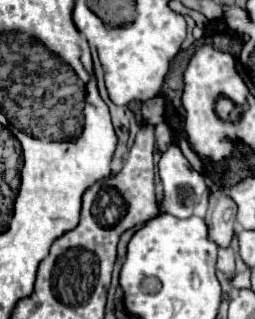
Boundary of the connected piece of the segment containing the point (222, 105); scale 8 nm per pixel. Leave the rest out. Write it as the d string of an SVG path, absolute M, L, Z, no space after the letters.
M219 97L215 109L217 109L217 115L223 117L225 121L235 121L235 117L239 117L239 109L227 97Z

